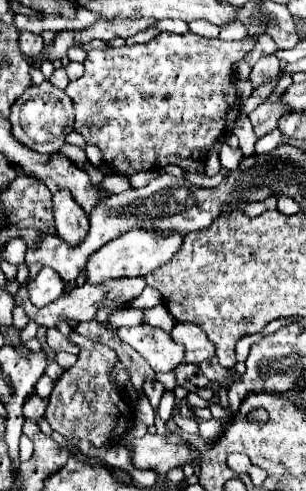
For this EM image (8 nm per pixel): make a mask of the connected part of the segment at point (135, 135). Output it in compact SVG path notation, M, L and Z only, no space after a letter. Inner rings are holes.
M162 31L160 35L156 35L152 41L144 43L144 45L124 45L124 47L118 47L118 49L108 49L108 51L90 51L90 57L88 61L84 61L84 75L76 81L70 81L68 83L68 89L66 93L72 97L74 101L74 107L76 107L76 123L74 123L74 131L78 131L90 145L98 147L102 151L102 157L104 161L108 161L118 173L130 177L142 169L152 169L152 167L162 167L162 165L168 165L168 163L176 163L180 165L182 169L186 171L192 171L192 173L204 173L204 167L206 167L206 159L208 159L208 153L212 151L214 143L218 141L220 135L224 133L230 133L234 129L234 123L240 115L240 97L238 97L238 91L236 91L236 63L240 59L244 59L244 55L254 47L254 39L252 37L244 37L240 41L220 41L220 39L204 39L200 35L194 35L194 33L184 33L184 35L178 35L178 33L168 33L168 31ZM194 151L200 151L200 159L194 157Z

